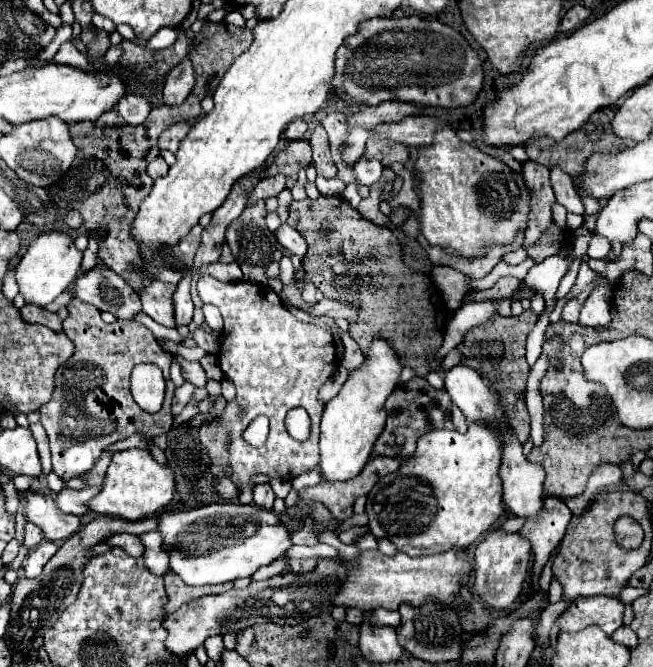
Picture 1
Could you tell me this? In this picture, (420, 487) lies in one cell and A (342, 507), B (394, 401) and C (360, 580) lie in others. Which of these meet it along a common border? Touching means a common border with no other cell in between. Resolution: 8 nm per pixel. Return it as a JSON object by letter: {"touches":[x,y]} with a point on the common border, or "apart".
{"A":{"touches":[383,477]},"B":{"touches":[432,430]},"C":{"touches":[426,555]}}

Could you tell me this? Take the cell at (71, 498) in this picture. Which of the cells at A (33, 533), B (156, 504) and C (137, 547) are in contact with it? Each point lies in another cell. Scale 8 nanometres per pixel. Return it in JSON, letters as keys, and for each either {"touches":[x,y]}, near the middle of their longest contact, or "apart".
{"A":"apart","B":{"touches":[92,498]},"C":"apart"}

